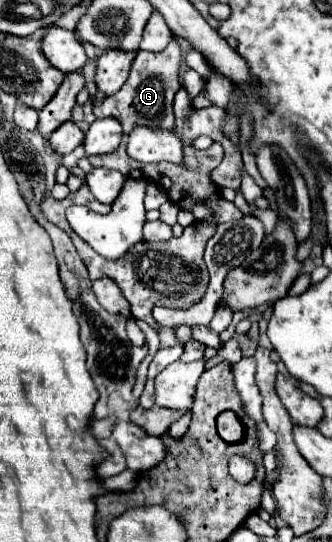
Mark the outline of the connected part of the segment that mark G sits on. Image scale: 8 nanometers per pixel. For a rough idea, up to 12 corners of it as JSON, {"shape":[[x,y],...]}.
{"shape":[[182,49],[140,51],[94,115],[170,127]]}

